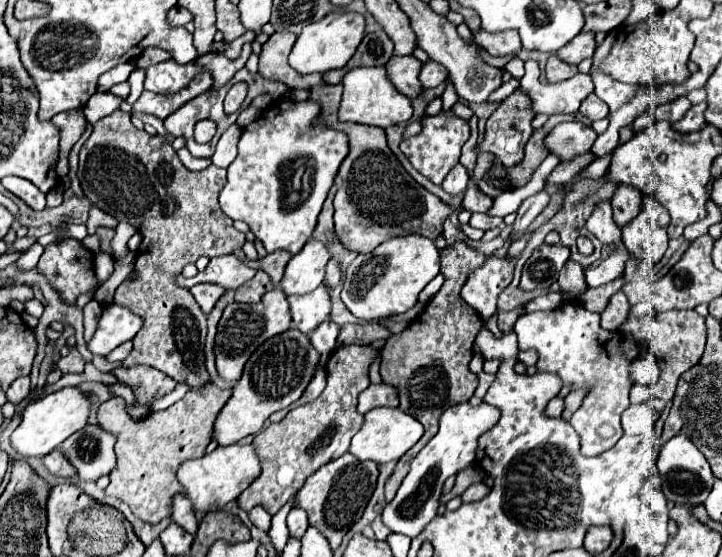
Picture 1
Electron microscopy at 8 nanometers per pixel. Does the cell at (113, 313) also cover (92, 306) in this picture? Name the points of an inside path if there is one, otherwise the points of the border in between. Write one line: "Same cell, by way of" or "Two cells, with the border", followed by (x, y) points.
Two cells, with the border (87, 343), (90, 341), (90, 338), (92, 338), (94, 332), (96, 331), (96, 326), (98, 325), (100, 314), (102, 314), (103, 306)

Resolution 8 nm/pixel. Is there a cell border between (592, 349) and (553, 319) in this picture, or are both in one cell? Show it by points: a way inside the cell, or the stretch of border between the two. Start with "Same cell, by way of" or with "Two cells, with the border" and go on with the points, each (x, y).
Same cell, by way of (563, 347)

